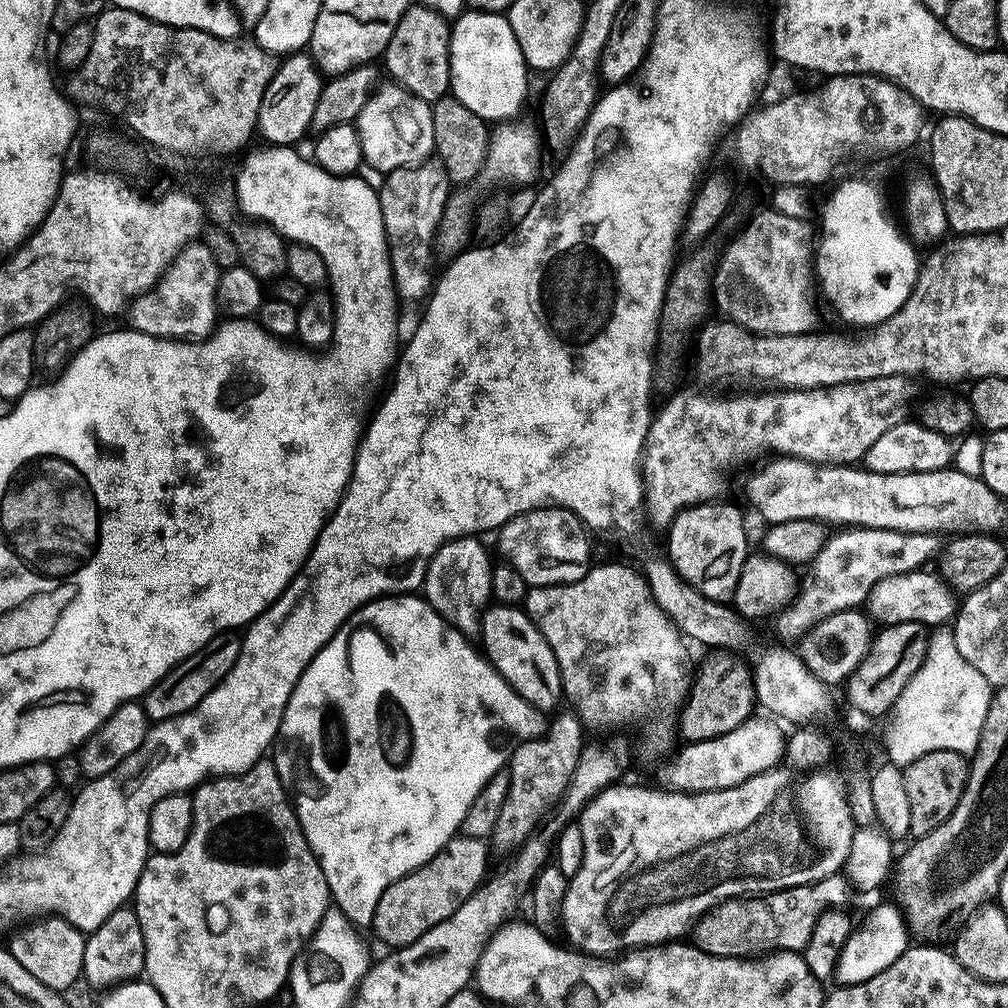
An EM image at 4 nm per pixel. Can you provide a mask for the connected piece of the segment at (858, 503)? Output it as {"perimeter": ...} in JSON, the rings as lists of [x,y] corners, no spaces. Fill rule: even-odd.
{"perimeter":[[[777,455],[761,472],[748,480],[748,500],[760,511],[760,516],[769,525],[791,520],[818,520],[825,525],[855,526],[858,528],[885,528],[904,532],[929,532],[943,534],[947,528],[962,528],[968,534],[997,531],[1002,524],[1001,497],[975,475],[959,472],[956,466],[929,472],[899,472],[882,474],[869,472],[864,466],[842,464],[812,464],[796,456]]]}

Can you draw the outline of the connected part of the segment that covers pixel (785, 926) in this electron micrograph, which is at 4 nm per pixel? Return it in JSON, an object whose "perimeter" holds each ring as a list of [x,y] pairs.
{"perimeter":[[[790,886],[774,893],[748,895],[743,899],[724,902],[702,917],[692,928],[690,940],[697,948],[712,956],[756,958],[773,952],[800,952],[810,942],[816,920],[819,919],[816,908],[820,908],[820,904],[824,904],[824,900],[820,900],[820,892],[794,892]]]}

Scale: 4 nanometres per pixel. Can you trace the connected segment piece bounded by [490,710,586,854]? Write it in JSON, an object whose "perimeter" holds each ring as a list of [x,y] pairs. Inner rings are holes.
{"perimeter":[[[575,711],[559,712],[551,717],[552,725],[545,736],[543,733],[535,740],[522,741],[511,754],[506,765],[510,790],[490,837],[493,849],[501,848],[505,854],[511,854],[522,847],[568,790],[568,784],[580,761],[580,752],[586,743],[586,728]]]}

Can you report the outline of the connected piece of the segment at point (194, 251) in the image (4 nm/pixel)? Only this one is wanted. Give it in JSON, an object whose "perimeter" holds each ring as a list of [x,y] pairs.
{"perimeter":[[[203,242],[187,244],[172,259],[172,265],[165,270],[164,275],[156,283],[156,287],[131,301],[126,312],[126,316],[132,319],[131,327],[137,332],[157,336],[163,340],[192,340],[211,336],[218,324],[218,319],[216,320],[216,312],[218,313],[216,287],[220,281],[221,271],[220,265],[214,262],[214,254],[210,254],[210,250]]]}

